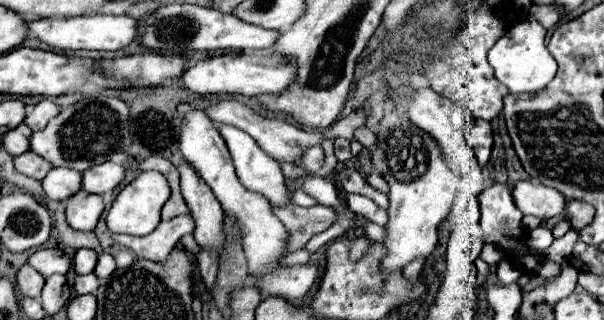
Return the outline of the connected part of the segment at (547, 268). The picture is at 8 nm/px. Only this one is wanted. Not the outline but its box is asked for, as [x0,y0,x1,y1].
[479,184,561,280]

